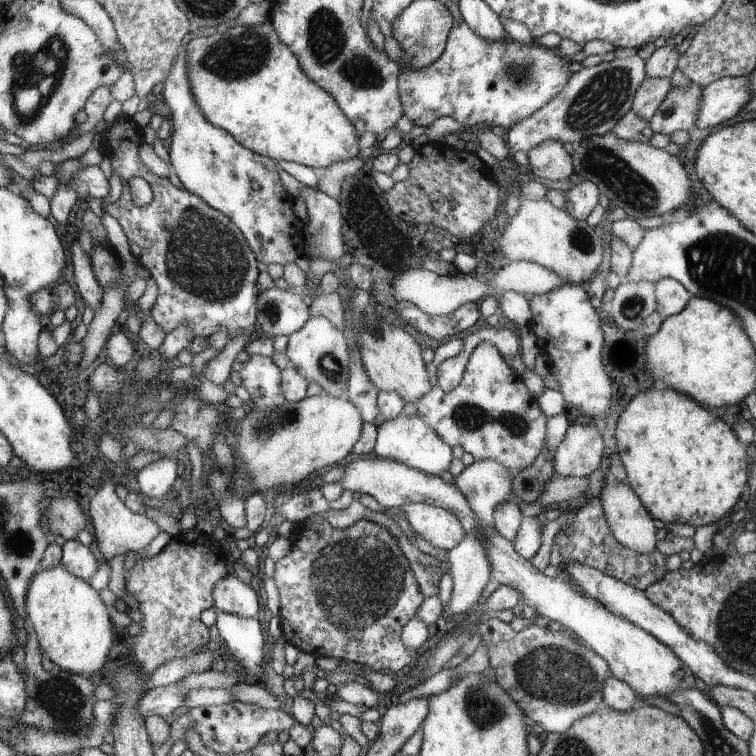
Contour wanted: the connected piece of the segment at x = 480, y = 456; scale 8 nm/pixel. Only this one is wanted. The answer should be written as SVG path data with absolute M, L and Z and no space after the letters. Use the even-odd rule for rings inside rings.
M449 339L434 351L434 358L427 366L432 390L416 402L417 412L448 446L461 446L464 452L478 460L499 462L510 470L514 479L543 452L549 418L540 410L537 398L528 392L518 372L506 364L507 359L499 347L488 341L476 345L456 388L442 390L438 384L438 366L446 359L458 356L463 348L462 339Z

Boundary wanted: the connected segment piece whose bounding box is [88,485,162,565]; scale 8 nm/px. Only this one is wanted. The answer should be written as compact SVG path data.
M103 486L100 492L97 492L92 498L89 511L91 511L88 514L91 514L94 526L94 540L97 542L98 550L106 565L110 564L110 560L114 556L122 556L132 550L134 552L143 550L152 542L153 538L162 532L154 520L144 514L133 512L124 505L124 501L116 494L114 486Z

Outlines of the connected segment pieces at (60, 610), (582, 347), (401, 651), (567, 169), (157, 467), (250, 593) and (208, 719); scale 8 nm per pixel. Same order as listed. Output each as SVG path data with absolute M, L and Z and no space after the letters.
M58 565L36 571L26 592L26 614L39 646L56 667L92 679L92 674L100 672L106 664L114 646L108 608L100 594L67 567Z
M562 284L546 294L529 298L531 317L527 326L534 332L536 344L541 352L546 352L552 362L552 375L557 380L559 391L564 401L575 408L580 408L582 413L589 417L606 418L612 405L612 381L603 363L603 345L606 339L603 335L602 314L599 314L590 303L587 289L576 284Z
M316 516L312 520L304 521L304 528L299 528L295 525L294 530L291 534L290 552L275 561L276 570L274 572L274 581L279 590L280 609L279 617L281 624L281 635L284 636L284 640L287 643L293 644L299 651L308 652L317 657L335 657L339 660L354 661L356 664L362 664L363 667L372 668L376 672L387 673L393 675L399 675L401 672L412 668L418 659L418 655L414 648L406 648L402 644L402 629L407 622L410 622L412 618L419 613L420 606L423 605L424 596L420 594L418 590L418 584L410 572L410 566L408 566L408 560L404 558L402 550L398 548L398 542L396 538L384 528L383 525L372 524L372 521L361 519L354 522L353 525L347 528L334 528L328 520Z
M548 139L527 152L528 164L533 175L544 180L566 180L574 174L570 154L560 141Z
M165 457L152 464L146 464L138 472L138 486L142 494L151 498L165 499L178 478L176 461L174 458Z
M228 574L216 582L214 597L217 611L238 614L244 618L256 618L260 612L256 591L234 574Z
M232 701L225 705L205 705L195 707L188 712L192 718L190 729L196 731L208 750L225 755L238 754L254 748L259 740L268 732L286 732L296 720L287 710L276 710L252 706L240 701Z

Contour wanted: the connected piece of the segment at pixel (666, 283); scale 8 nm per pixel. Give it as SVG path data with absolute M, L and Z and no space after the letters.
M670 277L655 282L655 295L658 299L658 312L663 318L671 317L687 308L696 297L683 285Z

